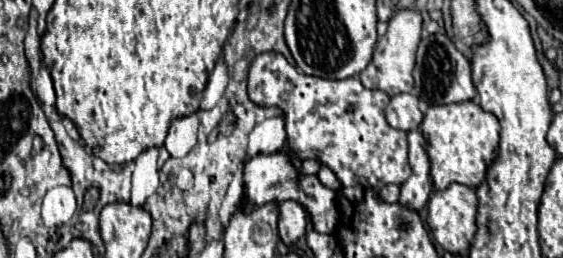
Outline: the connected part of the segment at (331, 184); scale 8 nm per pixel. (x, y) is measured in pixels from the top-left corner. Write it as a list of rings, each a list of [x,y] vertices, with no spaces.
[[[322,166],[322,168],[320,168],[318,178],[320,178],[320,182],[322,182],[324,186],[328,186],[330,190],[338,190],[338,188],[340,188],[340,184],[338,184],[336,176],[334,176],[334,174],[332,174],[332,170],[328,170],[326,166]]]

